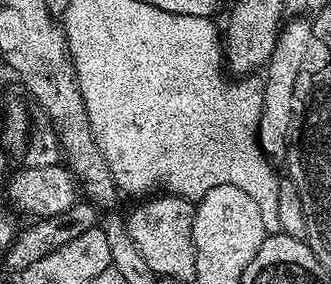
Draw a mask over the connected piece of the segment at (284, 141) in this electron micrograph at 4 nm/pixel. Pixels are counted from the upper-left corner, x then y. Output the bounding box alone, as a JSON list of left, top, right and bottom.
[257,17,311,161]

